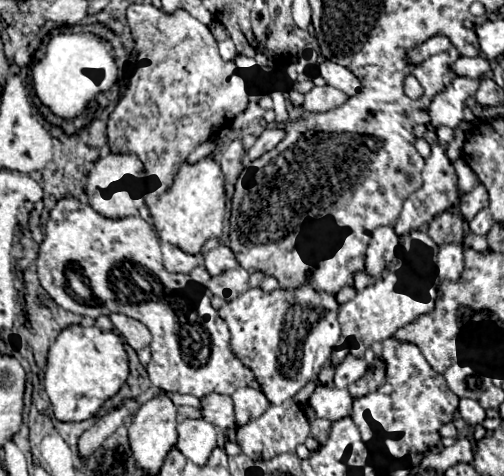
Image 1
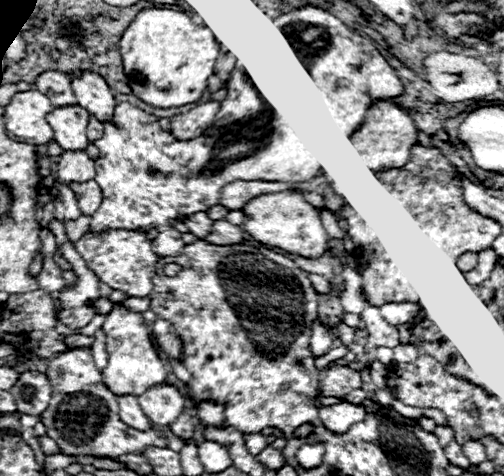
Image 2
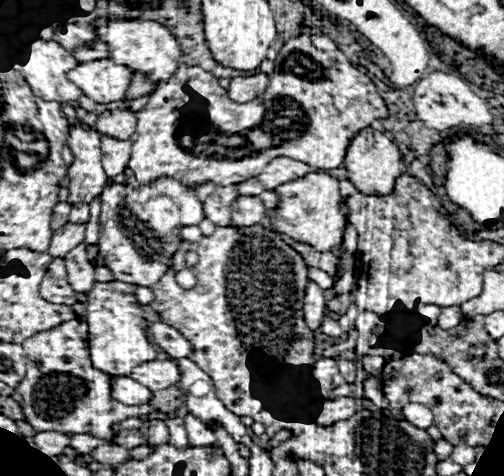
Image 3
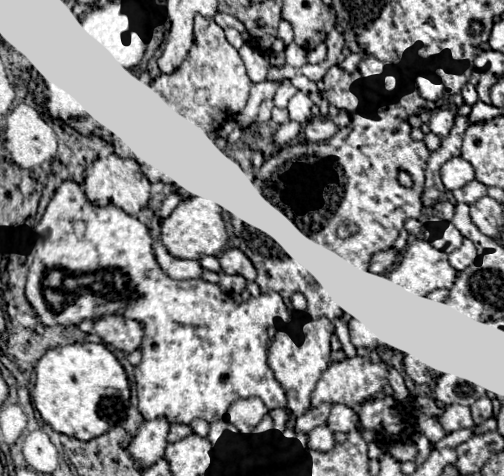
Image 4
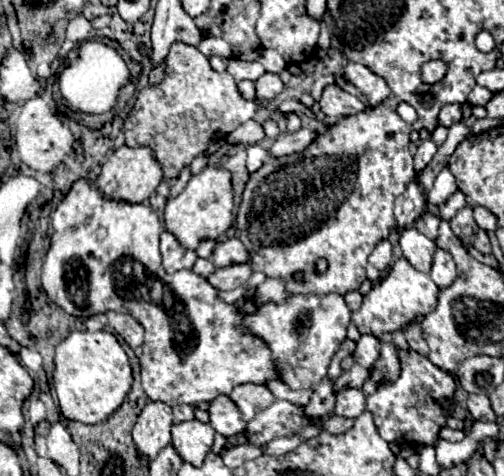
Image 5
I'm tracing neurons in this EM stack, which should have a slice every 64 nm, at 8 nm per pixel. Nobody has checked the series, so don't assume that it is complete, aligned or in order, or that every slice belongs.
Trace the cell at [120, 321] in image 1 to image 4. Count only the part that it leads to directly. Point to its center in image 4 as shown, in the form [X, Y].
[126, 334]

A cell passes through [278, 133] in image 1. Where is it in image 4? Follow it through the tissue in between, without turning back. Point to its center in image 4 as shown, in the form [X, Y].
[320, 130]

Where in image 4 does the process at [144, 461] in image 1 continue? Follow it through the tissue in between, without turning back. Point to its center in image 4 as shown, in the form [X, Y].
[150, 445]

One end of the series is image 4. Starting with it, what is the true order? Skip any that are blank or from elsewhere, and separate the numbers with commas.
4, 2, 5, 3, 1

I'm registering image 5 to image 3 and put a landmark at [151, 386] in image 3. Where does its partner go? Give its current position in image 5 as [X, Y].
[427, 248]

